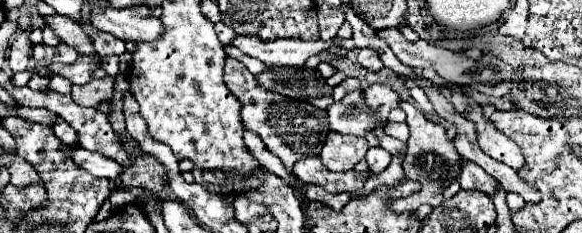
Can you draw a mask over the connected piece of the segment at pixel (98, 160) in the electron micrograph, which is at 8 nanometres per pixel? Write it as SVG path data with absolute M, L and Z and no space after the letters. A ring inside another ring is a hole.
M62 145L62 151L68 153L76 161L76 165L84 167L88 173L92 173L96 177L104 177L104 179L114 181L124 171L124 167L120 163L112 161L110 157L104 157L102 153L92 153L86 149L72 151L68 145Z

